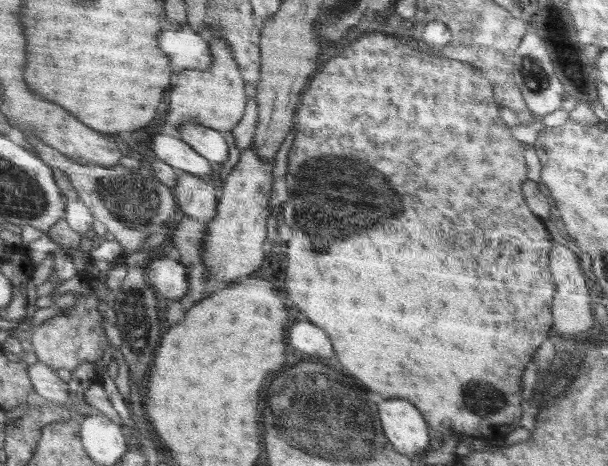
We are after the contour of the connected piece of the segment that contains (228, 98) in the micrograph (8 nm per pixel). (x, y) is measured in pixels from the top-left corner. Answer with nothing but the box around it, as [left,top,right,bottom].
[167,29,248,134]

